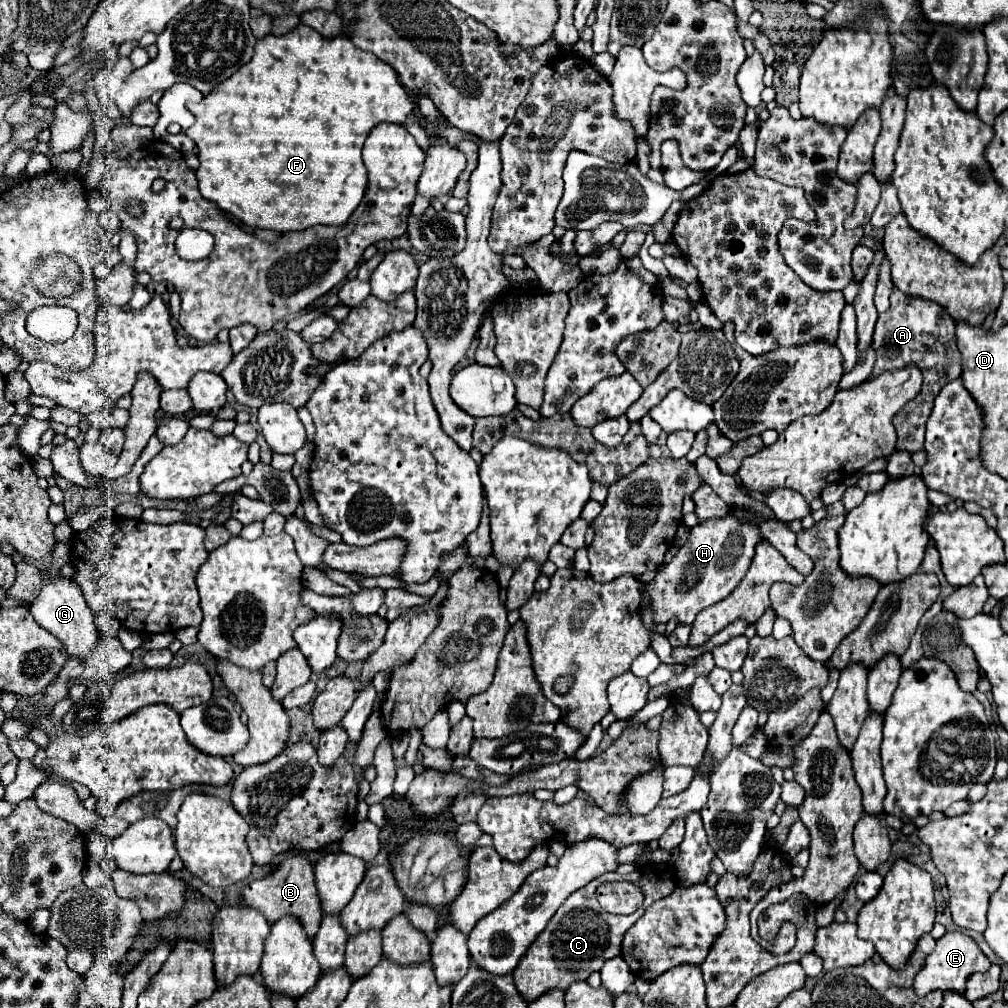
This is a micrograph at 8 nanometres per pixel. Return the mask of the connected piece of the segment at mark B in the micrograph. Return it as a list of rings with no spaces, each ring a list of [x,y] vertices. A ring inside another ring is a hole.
[[[293,853],[289,855],[283,865],[279,865],[279,869],[259,881],[251,881],[241,889],[241,899],[243,905],[249,905],[257,911],[261,911],[261,915],[267,919],[269,925],[277,923],[277,919],[291,915],[295,917],[309,939],[313,939],[317,935],[317,929],[321,925],[323,913],[321,913],[321,903],[317,897],[317,889],[315,889],[315,875],[313,875],[313,865],[309,863],[309,859],[301,853]]]

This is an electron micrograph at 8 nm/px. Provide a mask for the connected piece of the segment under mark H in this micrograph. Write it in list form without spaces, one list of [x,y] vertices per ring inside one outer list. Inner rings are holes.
[[[733,515],[707,519],[705,523],[695,525],[677,555],[667,565],[659,567],[651,583],[643,585],[641,603],[649,603],[655,623],[677,619],[679,625],[691,625],[699,611],[723,601],[739,585],[751,565],[759,541],[759,527],[739,523]]]

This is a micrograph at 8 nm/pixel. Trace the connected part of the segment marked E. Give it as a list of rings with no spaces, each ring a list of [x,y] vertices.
[[[945,933],[939,941],[937,947],[933,949],[933,953],[927,957],[925,967],[917,973],[913,989],[917,993],[917,997],[925,997],[931,991],[959,991],[965,993],[965,983],[969,979],[969,975],[979,973],[979,971],[987,971],[991,967],[989,959],[981,953],[981,949],[977,947],[977,943],[963,935],[963,933]]]

